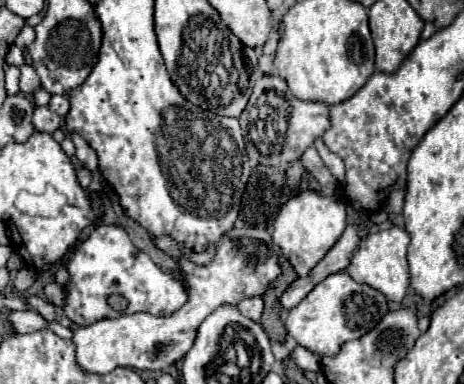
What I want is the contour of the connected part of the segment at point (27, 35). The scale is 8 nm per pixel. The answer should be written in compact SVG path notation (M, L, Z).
M24 26L22 28L22 32L18 34L18 38L16 38L16 46L20 48L20 50L26 50L32 42L34 42L34 38L36 38L36 32L34 32L34 28L32 26Z

